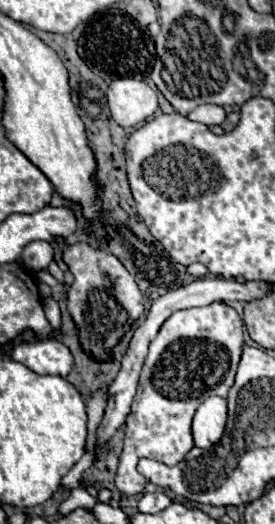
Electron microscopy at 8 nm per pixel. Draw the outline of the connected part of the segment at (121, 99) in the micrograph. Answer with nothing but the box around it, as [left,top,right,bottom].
[106,77,158,127]

